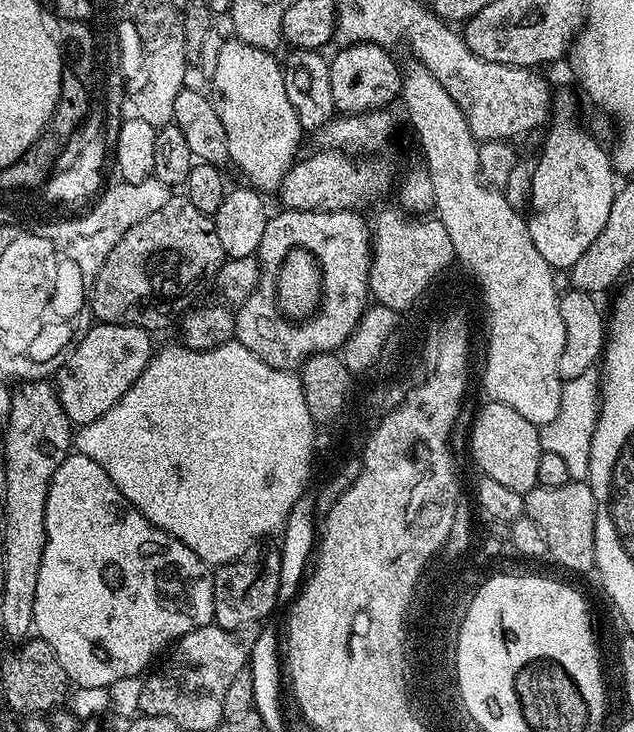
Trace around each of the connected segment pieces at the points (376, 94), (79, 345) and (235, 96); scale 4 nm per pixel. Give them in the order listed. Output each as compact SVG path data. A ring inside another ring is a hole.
M349 44L339 49L336 57L331 57L328 65L330 74L330 90L334 94L334 106L337 113L351 114L353 112L378 112L389 107L392 99L402 92L402 68L396 65L389 49L380 44Z
M99 322L93 323L93 325L93 328L84 337L80 336L77 339L76 345L65 355L64 364L61 365L59 371L54 376L54 387L58 398L62 402L62 410L66 410L69 420L76 426L83 426L94 422L98 418L102 418L102 414L106 414L106 410L110 410L110 406L114 406L122 398L122 394L126 394L126 390L130 390L130 386L134 386L134 382L138 382L142 370L146 370L146 366L152 361L154 355L152 336L148 333L149 329L147 327L139 324L102 324Z
M237 38L225 39L218 55L218 66L210 79L212 92L210 99L218 110L218 118L222 118L222 126L226 130L226 146L228 159L244 171L247 183L261 194L275 193L284 181L284 175L292 169L298 159L296 151L300 148L302 129L298 122L298 114L294 114L294 106L290 106L290 97L286 95L286 82L281 61L274 58L271 51L247 45Z

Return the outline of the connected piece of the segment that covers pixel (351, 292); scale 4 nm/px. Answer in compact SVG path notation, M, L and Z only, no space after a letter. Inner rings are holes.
M284 208L277 216L276 213L269 215L266 230L262 233L262 242L255 254L256 259L260 262L260 281L254 294L250 294L250 298L246 298L246 302L242 302L234 312L236 318L235 343L246 346L246 350L250 350L250 354L262 358L262 362L266 362L266 366L274 366L283 372L299 369L309 356L343 349L344 343L348 341L350 334L364 317L364 311L370 307L368 275L372 265L373 233L366 220L364 224L360 215L361 213L356 210L311 212L310 210L294 210L293 208ZM307 240L324 240L324 257L321 255L318 260L321 267L323 297L319 308L313 315L307 319L301 319L299 322L293 322L280 312L276 302L276 280L279 278L279 270L283 266L283 260L290 254L292 248L307 245Z

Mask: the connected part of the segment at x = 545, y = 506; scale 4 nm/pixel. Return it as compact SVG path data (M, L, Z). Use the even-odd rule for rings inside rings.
M569 482L562 486L537 484L535 488L523 493L523 497L526 516L530 519L546 520L540 522L538 530L545 539L547 555L551 558L553 556L562 567L569 568L572 572L591 573L596 562L594 554L596 503L587 482Z

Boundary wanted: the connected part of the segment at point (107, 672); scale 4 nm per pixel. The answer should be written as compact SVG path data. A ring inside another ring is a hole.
M70 454L62 462L62 466L58 466L46 498L44 530L46 540L38 570L38 586L34 598L32 623L35 635L48 644L73 685L81 688L111 689L112 684L118 683L119 680L128 680L131 676L136 675L139 677L145 671L143 668L160 651L163 653L177 640L182 639L187 632L193 632L196 628L201 628L203 624L213 623L214 586L212 585L213 573L210 571L209 565L200 560L198 554L194 554L194 550L190 550L190 546L186 546L169 532L164 532L158 526L154 526L137 508L133 508L114 486L114 482L106 474L106 470L102 470L102 466L98 466L98 462L79 454Z

